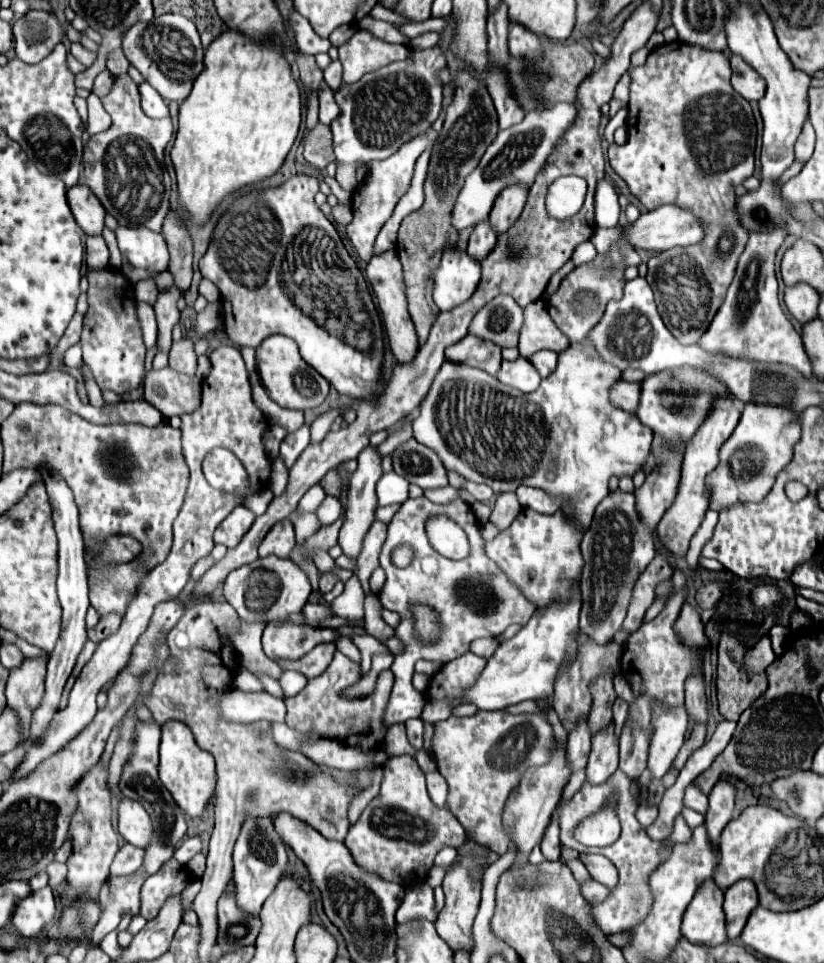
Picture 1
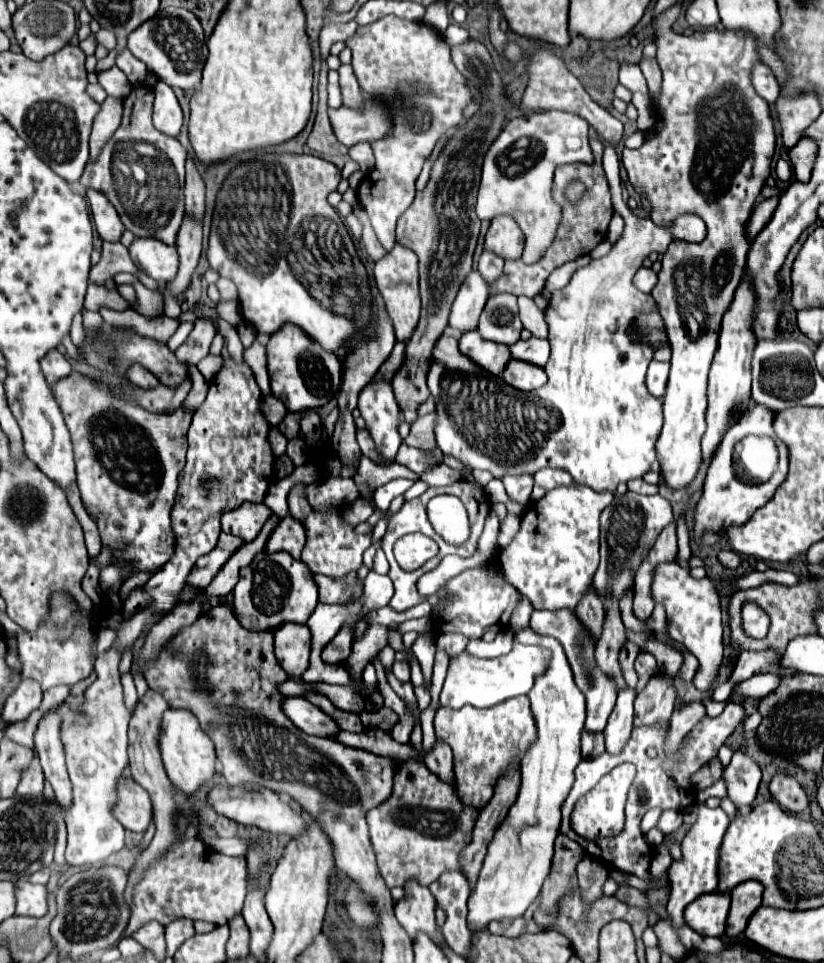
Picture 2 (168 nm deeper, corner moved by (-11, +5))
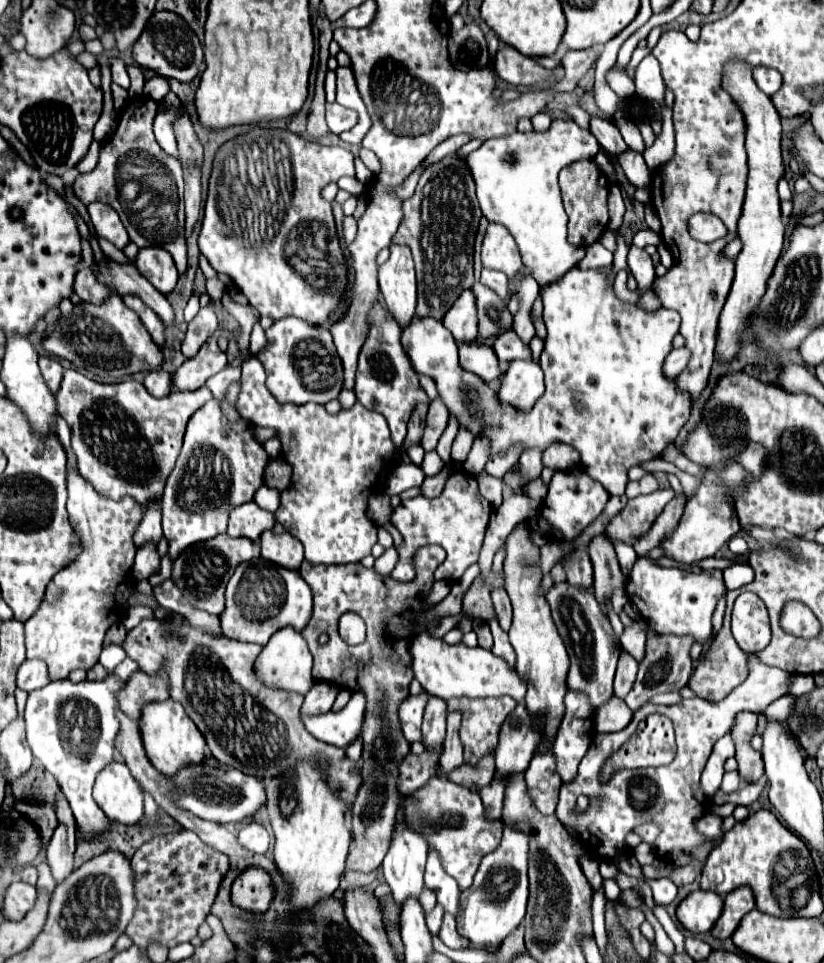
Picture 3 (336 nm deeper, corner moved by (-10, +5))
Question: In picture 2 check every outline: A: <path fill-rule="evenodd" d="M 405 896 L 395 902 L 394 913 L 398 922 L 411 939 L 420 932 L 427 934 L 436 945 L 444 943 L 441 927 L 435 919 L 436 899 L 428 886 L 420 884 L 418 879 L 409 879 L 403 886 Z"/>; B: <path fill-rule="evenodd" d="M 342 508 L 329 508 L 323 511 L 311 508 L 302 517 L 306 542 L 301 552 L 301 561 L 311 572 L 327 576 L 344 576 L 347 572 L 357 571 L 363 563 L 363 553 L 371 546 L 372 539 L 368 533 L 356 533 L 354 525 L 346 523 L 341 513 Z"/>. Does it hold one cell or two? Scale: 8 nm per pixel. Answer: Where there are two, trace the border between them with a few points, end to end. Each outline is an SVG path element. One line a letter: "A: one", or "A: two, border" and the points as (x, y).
A: one
B: one

